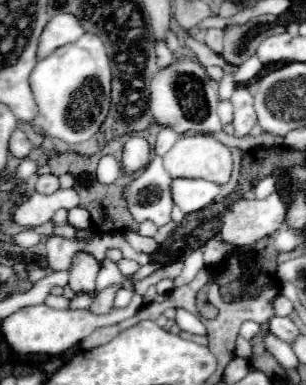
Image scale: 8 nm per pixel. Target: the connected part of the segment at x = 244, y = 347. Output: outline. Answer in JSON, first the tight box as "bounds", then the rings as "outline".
{"bounds":[235,337,253,361],"outline":[[[237,337],[237,349],[235,349],[235,353],[237,353],[237,357],[241,357],[241,359],[249,361],[249,359],[253,357],[251,343],[249,343],[249,341],[245,341],[243,337]]]}

